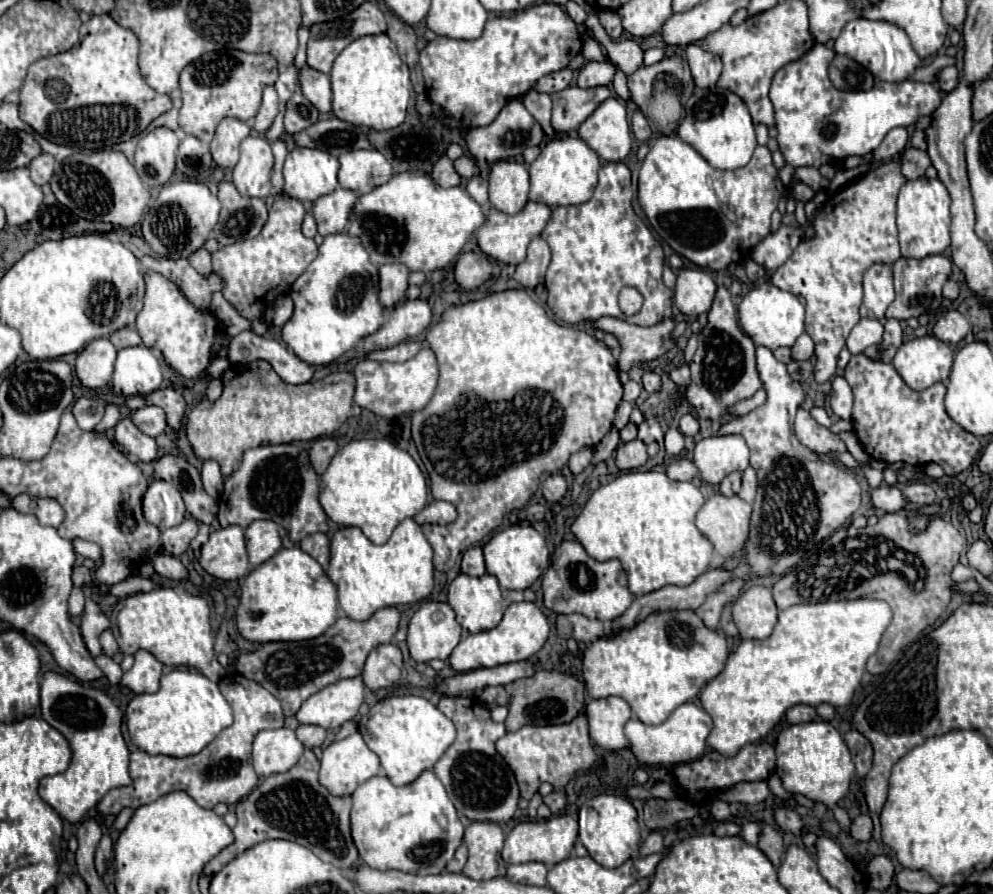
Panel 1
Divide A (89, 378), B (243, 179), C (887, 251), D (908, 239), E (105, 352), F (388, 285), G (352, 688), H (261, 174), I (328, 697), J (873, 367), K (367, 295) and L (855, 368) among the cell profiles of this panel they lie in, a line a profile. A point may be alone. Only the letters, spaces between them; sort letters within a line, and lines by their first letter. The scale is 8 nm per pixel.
A E
B H
C
D
F
G I
J L
K

